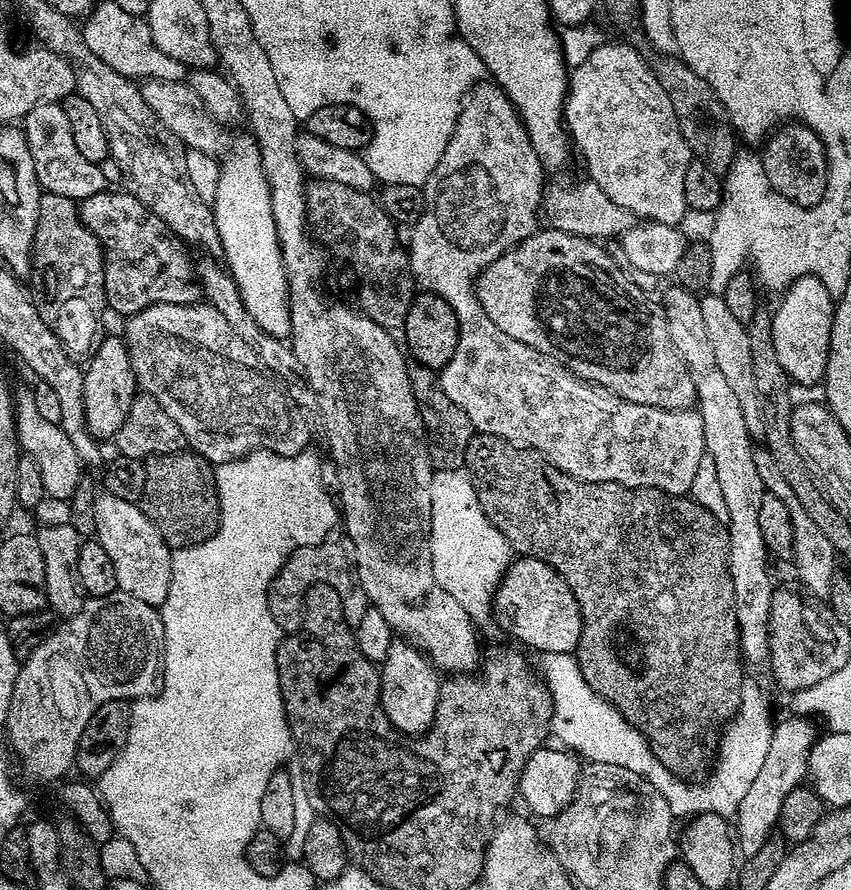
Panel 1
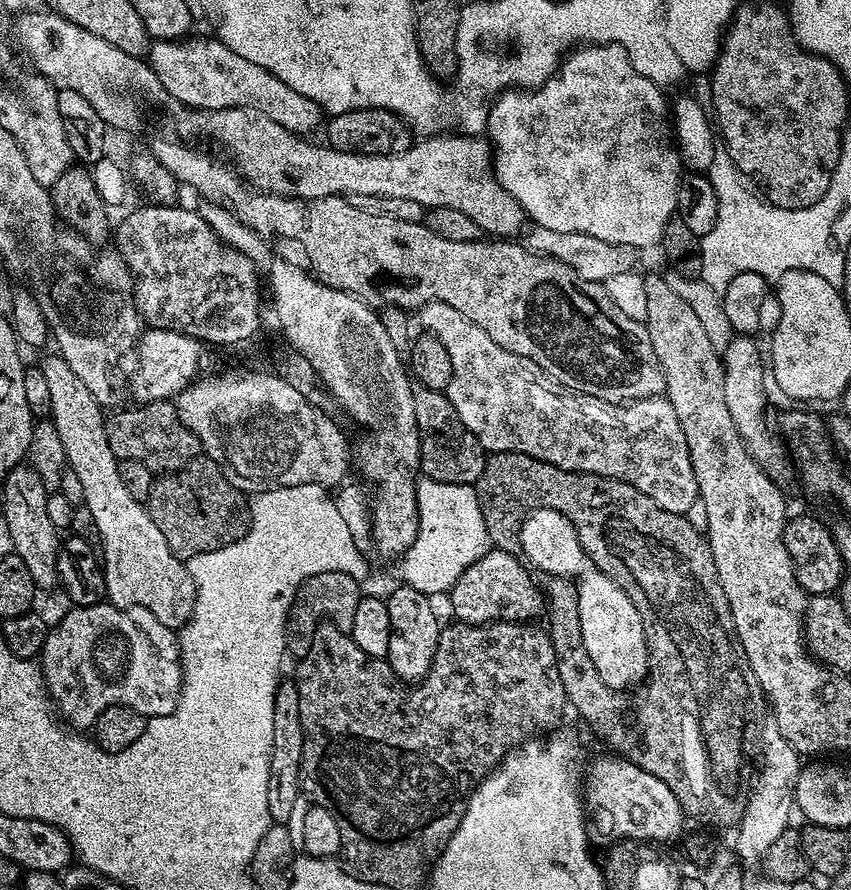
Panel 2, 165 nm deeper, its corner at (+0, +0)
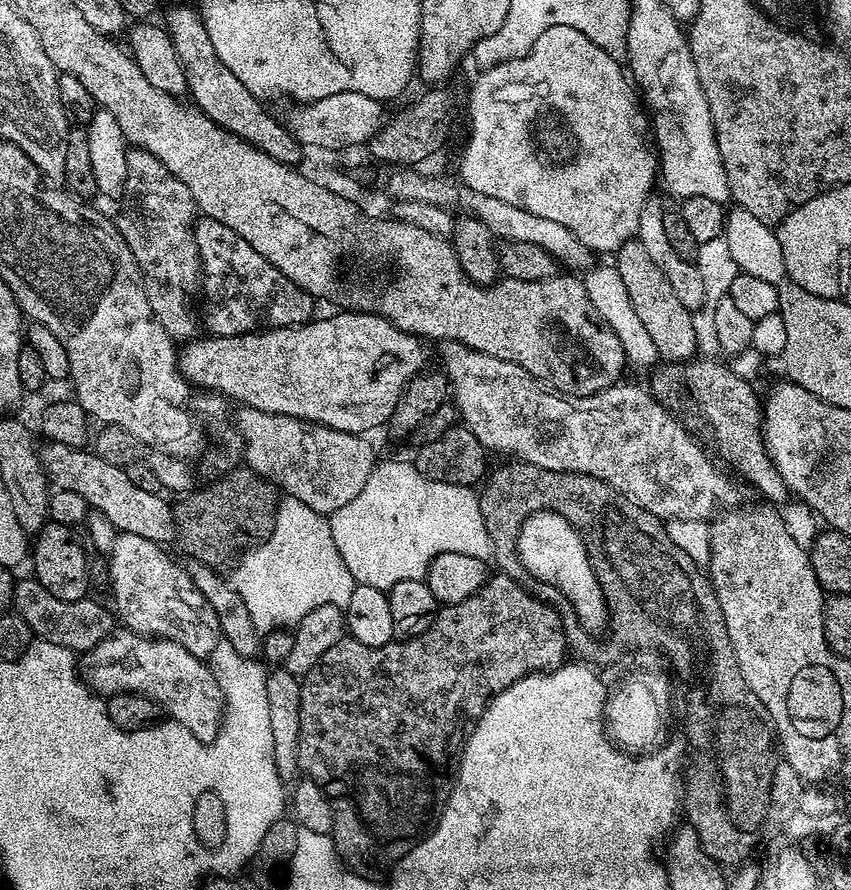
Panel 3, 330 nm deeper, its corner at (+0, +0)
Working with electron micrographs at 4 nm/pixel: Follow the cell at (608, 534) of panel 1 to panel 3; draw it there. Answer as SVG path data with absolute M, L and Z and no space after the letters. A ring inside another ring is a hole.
M523 462L512 463L516 464L493 467L478 492L482 522L486 522L486 534L490 534L495 563L499 565L506 558L506 554L502 554L502 532L508 536L506 548L516 549L514 532L519 532L518 518L524 523L535 512L554 511L568 519L580 532L602 589L624 588L624 600L617 602L616 612L620 616L628 616L626 636L645 642L646 647L667 649L670 658L674 658L675 664L679 665L678 671L688 675L687 747L696 761L692 764L692 773L689 776L687 773L682 784L687 823L698 834L702 850L706 850L706 854L710 854L717 864L747 865L751 861L748 859L767 840L774 839L798 816L806 784L788 765L766 706L762 706L758 694L754 694L754 690L746 686L746 678L742 678L742 666L738 666L738 658L734 658L726 618L722 618L722 606L718 606L711 579L705 569L696 564L690 554L686 554L686 550L674 546L674 538L670 538L665 521L638 506L638 502L631 500L625 492L619 492L614 486L586 474L546 470L542 466Z

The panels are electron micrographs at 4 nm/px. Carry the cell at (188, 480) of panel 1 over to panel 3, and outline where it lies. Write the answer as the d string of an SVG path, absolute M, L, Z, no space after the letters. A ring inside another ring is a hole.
M236 466L225 474L221 480L213 482L209 488L197 487L183 497L179 505L175 505L176 514L176 540L186 555L197 564L205 564L217 570L228 570L239 561L246 552L252 551L259 544L265 544L272 536L276 525L276 508L280 505L281 497L278 495L276 485L262 477L247 466Z

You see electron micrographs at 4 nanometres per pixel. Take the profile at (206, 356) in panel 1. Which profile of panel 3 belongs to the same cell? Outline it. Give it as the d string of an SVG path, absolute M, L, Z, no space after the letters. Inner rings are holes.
M247 406L241 407L234 419L244 439L243 463L263 480L276 485L281 493L306 502L306 506L325 514L342 510L346 502L354 502L378 463L378 456L364 441L367 439L355 432L334 430L308 420L270 414Z

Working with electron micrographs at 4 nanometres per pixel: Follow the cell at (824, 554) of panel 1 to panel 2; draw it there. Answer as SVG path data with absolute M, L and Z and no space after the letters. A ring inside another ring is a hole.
M733 335L732 341L723 345L722 359L724 362L724 389L726 390L726 407L730 409L730 418L734 418L734 426L738 426L738 434L746 446L748 453L754 458L754 462L760 464L760 469L770 477L775 484L786 486L792 479L797 479L798 468L786 447L779 431L768 421L768 388L764 385L766 380L766 356L760 353L757 341L750 336Z

